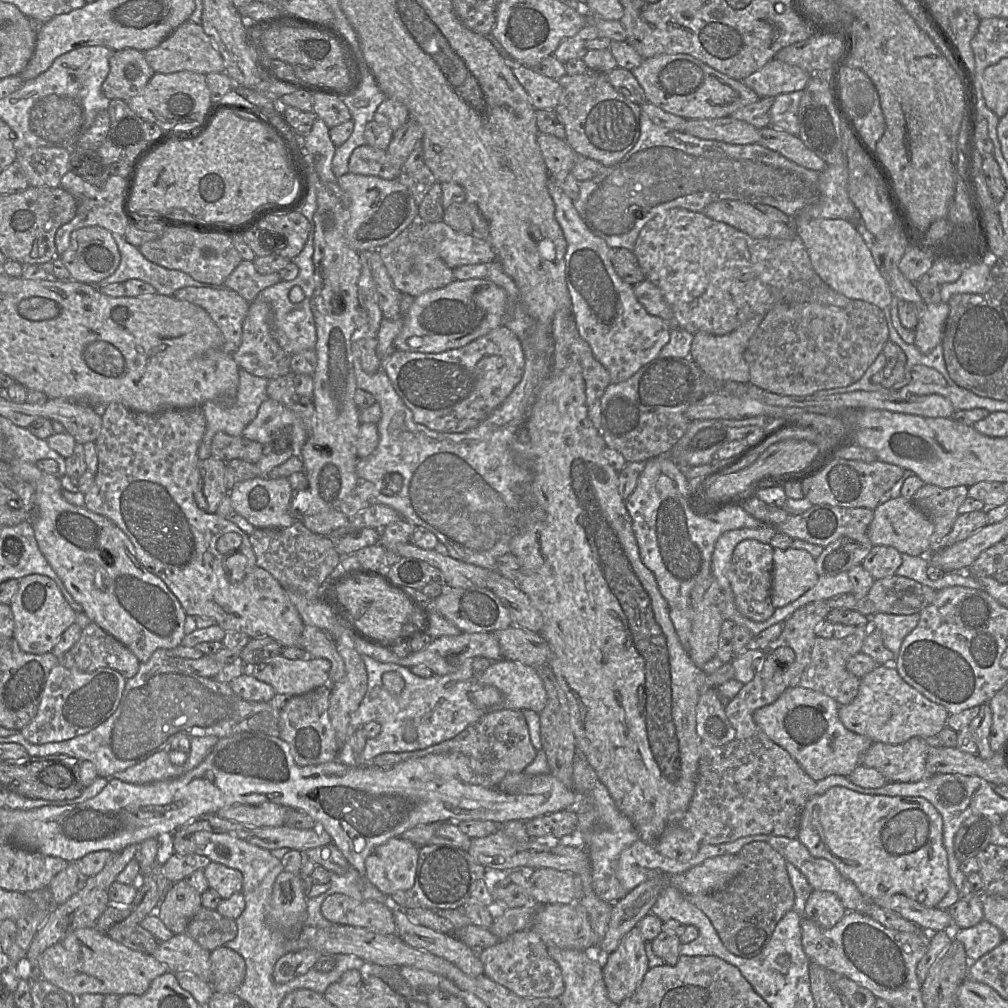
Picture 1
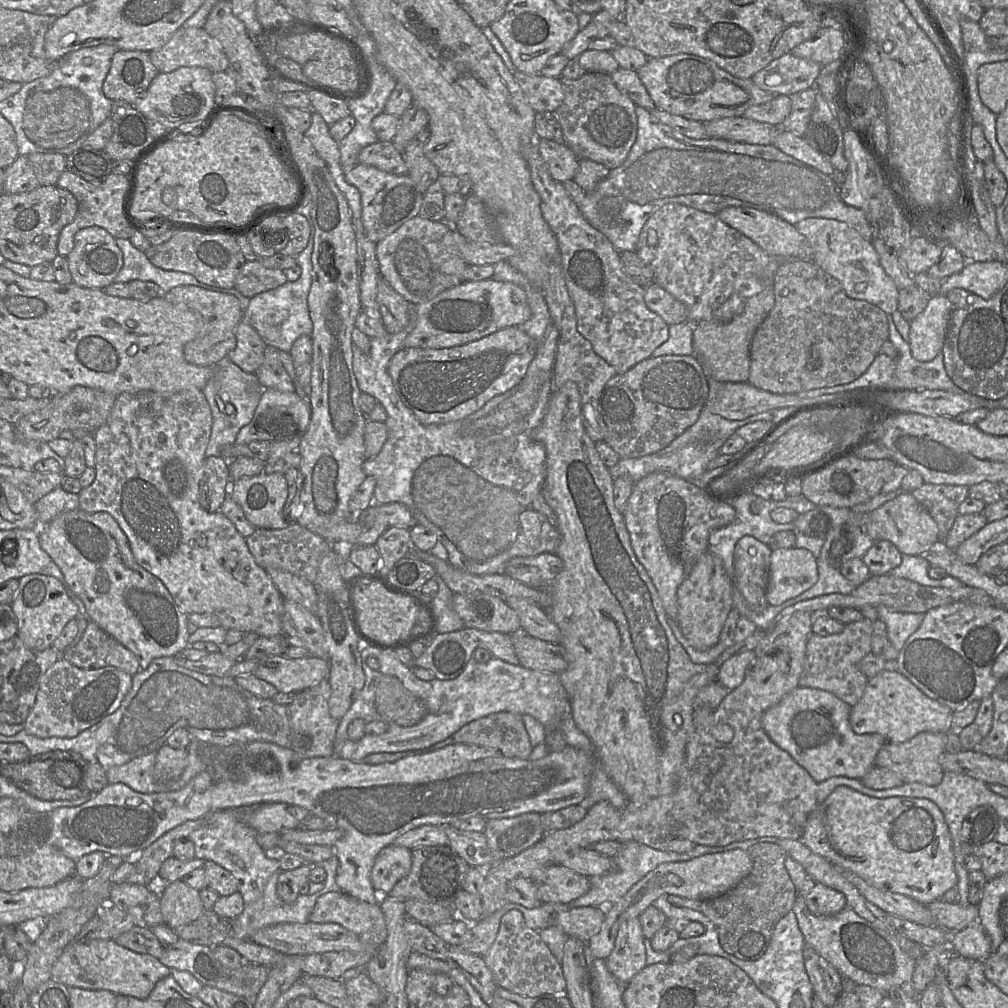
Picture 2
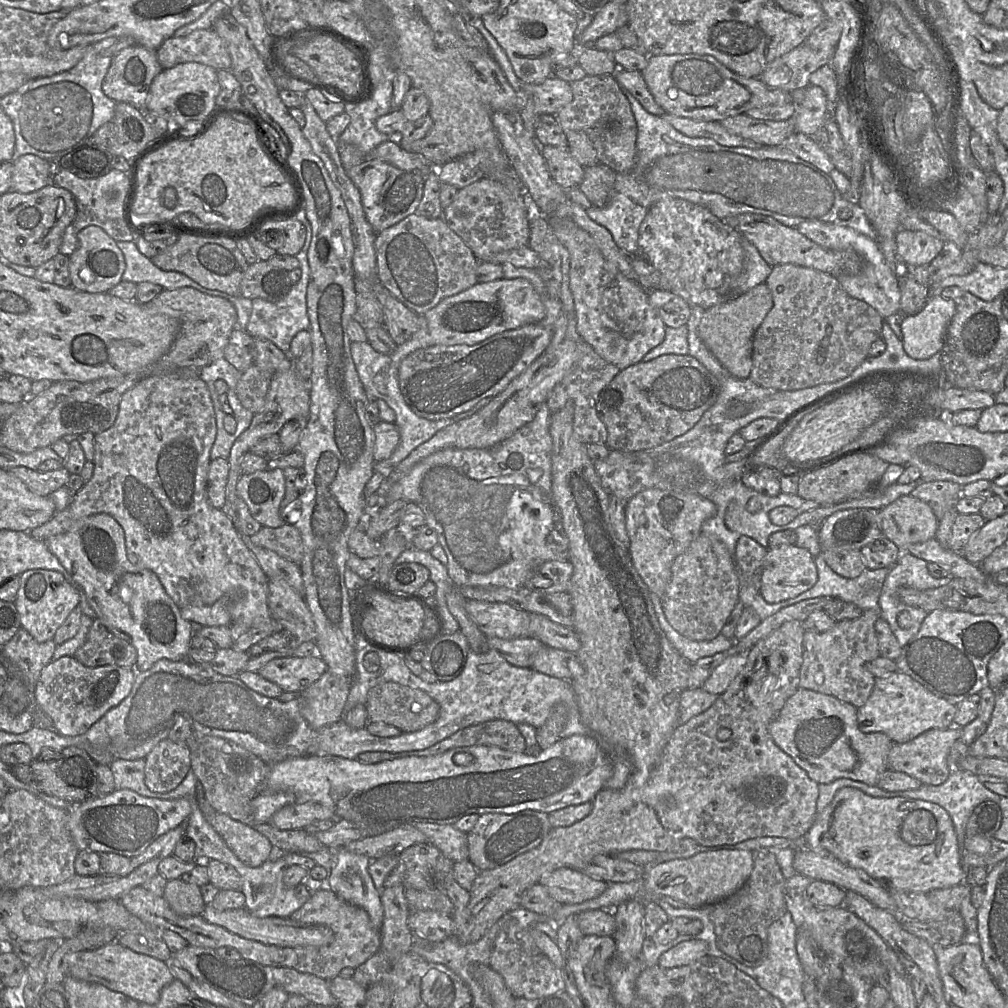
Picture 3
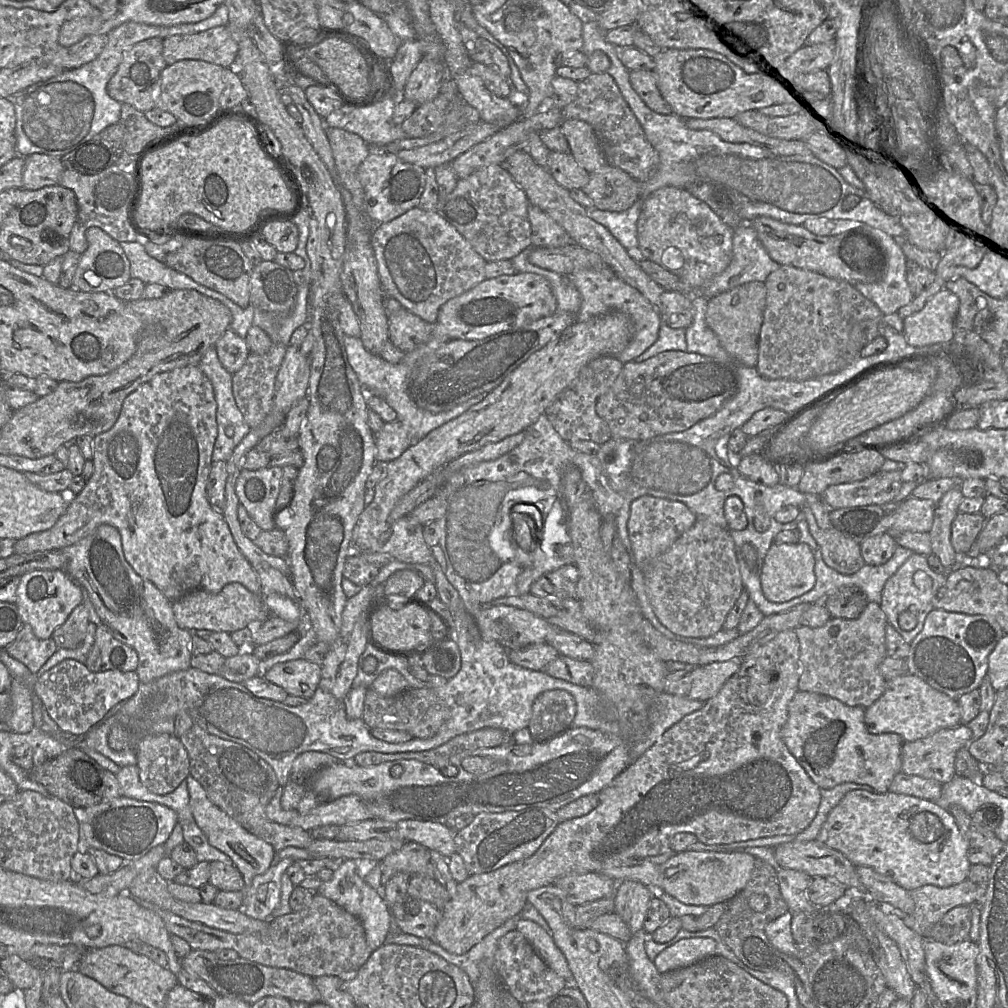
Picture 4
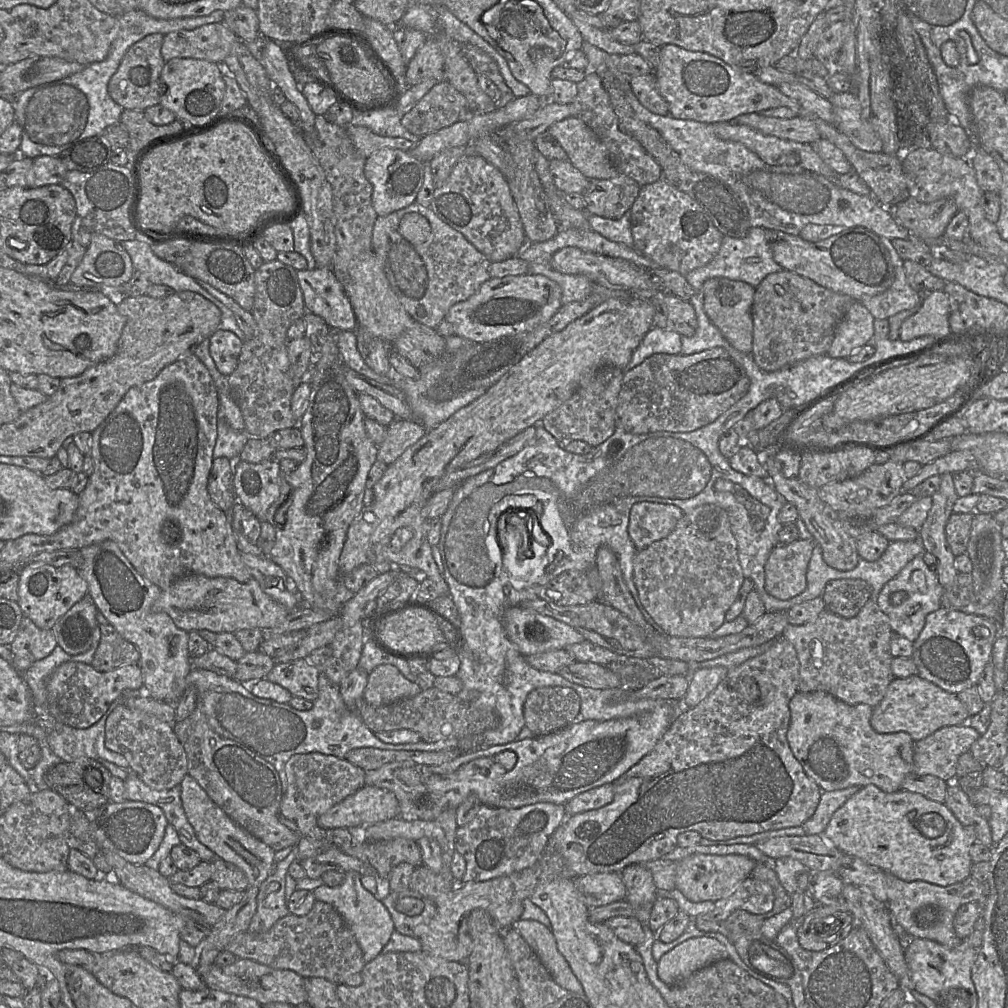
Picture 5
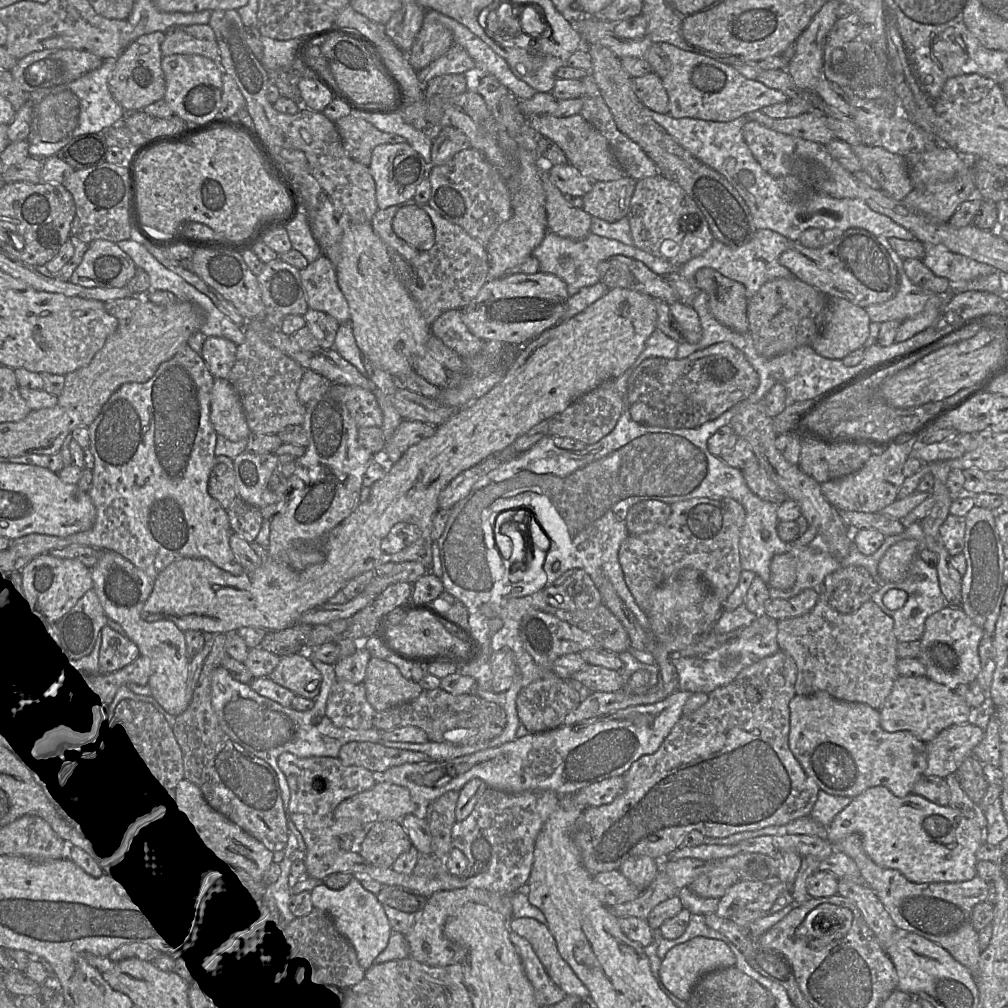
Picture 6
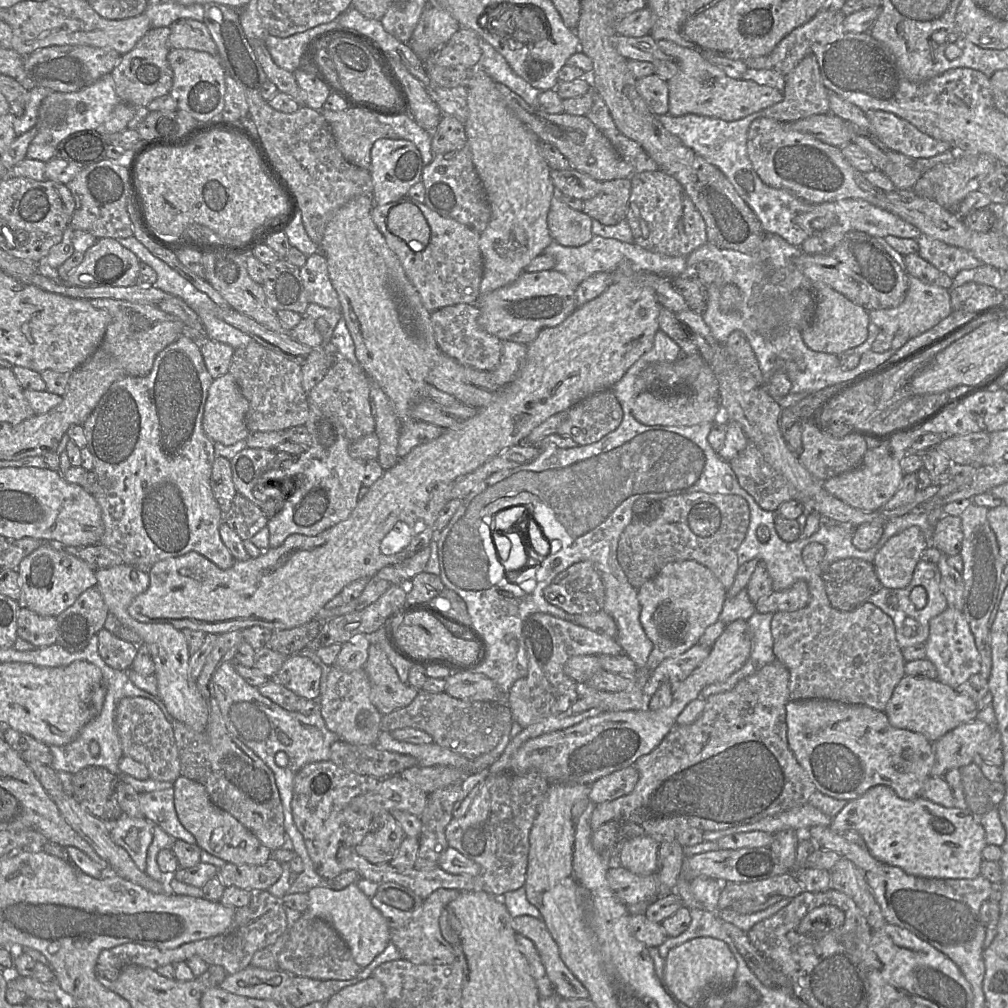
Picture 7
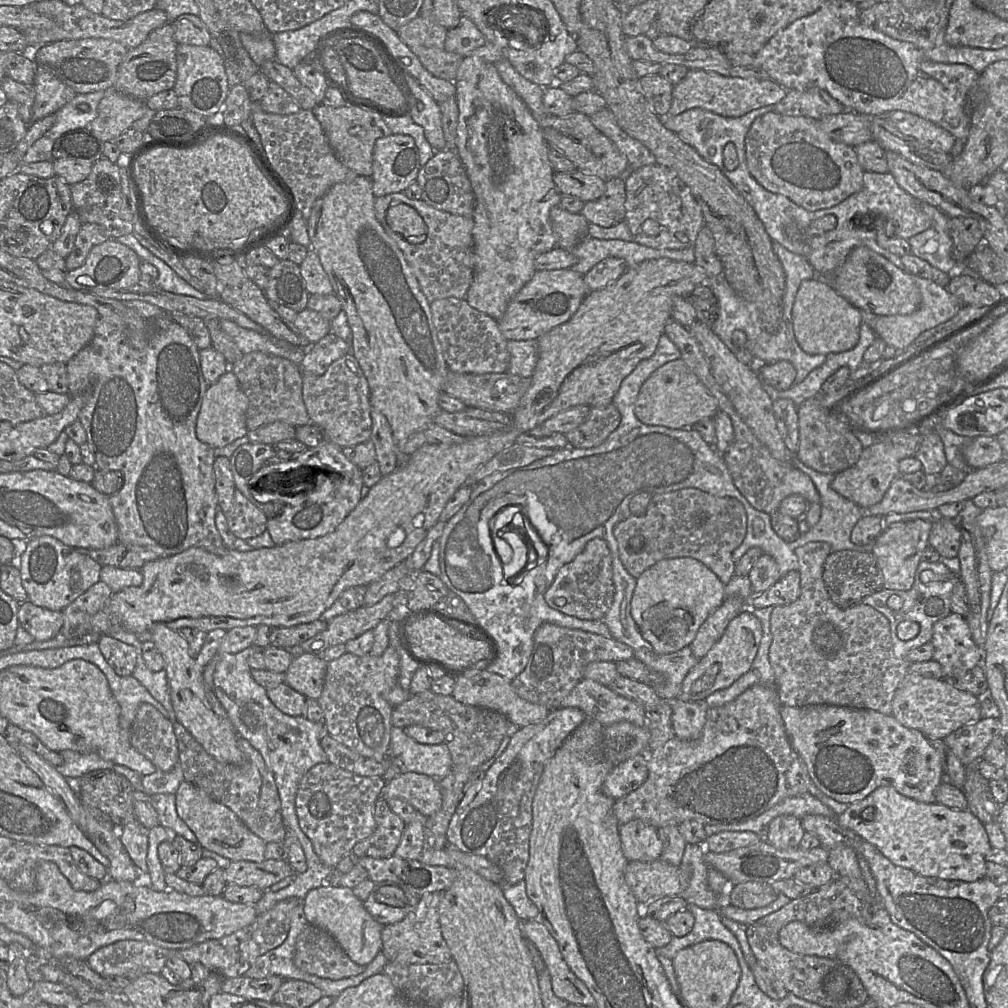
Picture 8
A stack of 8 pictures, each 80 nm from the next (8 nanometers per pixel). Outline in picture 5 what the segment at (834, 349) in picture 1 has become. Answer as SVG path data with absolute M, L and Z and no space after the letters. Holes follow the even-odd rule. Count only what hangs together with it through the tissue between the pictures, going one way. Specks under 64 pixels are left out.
M783 269L769 274L756 287L753 304L753 348L755 363L764 371L778 371L810 357L826 355L834 338L837 325L855 300L850 296L829 290L814 281Z

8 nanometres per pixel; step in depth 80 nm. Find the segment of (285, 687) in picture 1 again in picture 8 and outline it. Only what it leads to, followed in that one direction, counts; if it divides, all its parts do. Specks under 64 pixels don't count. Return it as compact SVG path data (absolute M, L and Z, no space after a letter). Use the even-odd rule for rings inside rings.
M318 654L294 657L284 673L284 683L306 698L318 700L322 694L328 662Z

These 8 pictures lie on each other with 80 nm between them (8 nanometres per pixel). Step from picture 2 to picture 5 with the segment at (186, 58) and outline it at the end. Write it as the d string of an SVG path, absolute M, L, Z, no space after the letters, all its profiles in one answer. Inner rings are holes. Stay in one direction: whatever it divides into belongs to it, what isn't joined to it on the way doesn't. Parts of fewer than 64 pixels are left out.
M211 23L193 30L178 30L164 35L161 55L165 62L173 58L207 60L222 65L236 39L239 39L224 23Z

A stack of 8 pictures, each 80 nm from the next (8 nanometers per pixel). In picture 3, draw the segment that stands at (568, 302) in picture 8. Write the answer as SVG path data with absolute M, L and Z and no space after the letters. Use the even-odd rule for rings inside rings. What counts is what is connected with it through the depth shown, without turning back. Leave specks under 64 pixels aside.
M524 278L497 279L476 283L470 288L441 300L434 308L423 315L427 321L432 345L474 345L506 330L538 323L546 315L545 307L532 284Z

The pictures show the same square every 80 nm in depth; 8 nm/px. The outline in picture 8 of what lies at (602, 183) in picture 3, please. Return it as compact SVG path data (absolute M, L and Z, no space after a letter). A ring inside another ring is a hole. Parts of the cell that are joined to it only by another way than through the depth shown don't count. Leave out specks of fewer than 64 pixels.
M613 178L606 181L604 194L594 201L586 202L581 214L589 223L612 227L625 219L625 181Z

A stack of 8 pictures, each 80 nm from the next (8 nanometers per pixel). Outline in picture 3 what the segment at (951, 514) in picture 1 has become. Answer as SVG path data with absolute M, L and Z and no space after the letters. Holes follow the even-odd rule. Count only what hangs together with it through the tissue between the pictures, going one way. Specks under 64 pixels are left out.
M952 481L923 482L910 495L927 503L940 520L945 513L955 509L962 497L962 486Z

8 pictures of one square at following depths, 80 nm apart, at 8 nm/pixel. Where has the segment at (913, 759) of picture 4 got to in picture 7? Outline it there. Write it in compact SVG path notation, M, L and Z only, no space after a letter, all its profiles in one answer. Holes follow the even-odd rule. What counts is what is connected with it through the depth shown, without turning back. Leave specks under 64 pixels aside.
M974 720L947 732L933 743L936 761L931 776L944 777L950 769L978 762L979 751L994 730L994 726Z

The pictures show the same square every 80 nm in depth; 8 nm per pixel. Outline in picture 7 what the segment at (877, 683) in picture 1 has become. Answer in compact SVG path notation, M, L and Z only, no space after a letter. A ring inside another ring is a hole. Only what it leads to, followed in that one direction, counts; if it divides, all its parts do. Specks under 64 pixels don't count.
M905 675L895 687L884 713L891 726L920 733L930 742L938 741L961 724L976 720L977 703L942 682Z

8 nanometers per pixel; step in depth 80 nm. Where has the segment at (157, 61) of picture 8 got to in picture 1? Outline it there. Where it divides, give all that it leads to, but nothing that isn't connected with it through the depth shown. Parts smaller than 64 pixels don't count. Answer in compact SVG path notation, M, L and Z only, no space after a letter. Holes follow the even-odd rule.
M133 48L113 51L109 66L102 92L110 100L130 100L142 91L155 74L147 63L144 52Z

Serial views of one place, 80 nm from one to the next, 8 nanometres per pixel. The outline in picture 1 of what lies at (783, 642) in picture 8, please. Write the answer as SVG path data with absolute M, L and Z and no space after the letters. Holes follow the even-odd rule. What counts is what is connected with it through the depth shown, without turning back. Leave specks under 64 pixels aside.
M857 626L853 634L842 639L816 636L810 662L801 675L799 685L831 697L839 706L850 704L858 694L861 679L850 673L846 664L852 656L861 652L869 630L870 626Z

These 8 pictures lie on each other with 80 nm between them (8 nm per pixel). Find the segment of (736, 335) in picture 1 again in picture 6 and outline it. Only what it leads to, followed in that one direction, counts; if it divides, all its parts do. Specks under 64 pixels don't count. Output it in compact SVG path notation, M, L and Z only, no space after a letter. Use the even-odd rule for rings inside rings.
M708 267L696 272L695 285L707 293L710 312L717 321L739 334L749 332L744 285Z

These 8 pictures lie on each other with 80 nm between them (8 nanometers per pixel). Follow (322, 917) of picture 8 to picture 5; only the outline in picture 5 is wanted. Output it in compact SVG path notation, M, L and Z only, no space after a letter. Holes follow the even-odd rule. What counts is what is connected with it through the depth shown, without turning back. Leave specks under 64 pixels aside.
M350 871L345 873L344 881L339 886L332 888L323 884L312 892L317 901L332 905L342 916L363 952L365 963L369 963L381 953L395 929L387 908L362 886L360 877L359 873Z

